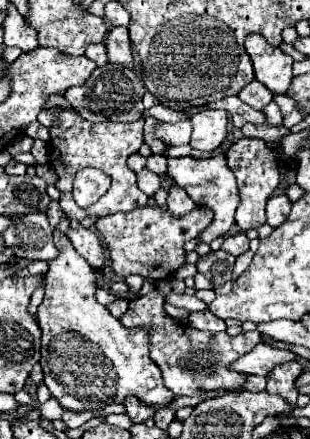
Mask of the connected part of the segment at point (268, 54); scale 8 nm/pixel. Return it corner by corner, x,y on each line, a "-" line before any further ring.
261,34
247,36
245,50
251,56
255,78
263,82
273,94
285,94
293,78
293,72
291,72
293,58
281,52
279,48
271,46

